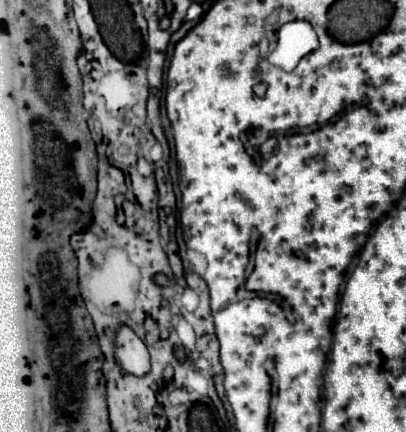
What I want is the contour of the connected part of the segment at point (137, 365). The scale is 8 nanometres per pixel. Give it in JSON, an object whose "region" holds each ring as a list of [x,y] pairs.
{"region":[[[120,325],[116,331],[116,361],[118,365],[132,375],[146,375],[150,371],[150,355],[144,341],[128,327]]]}

